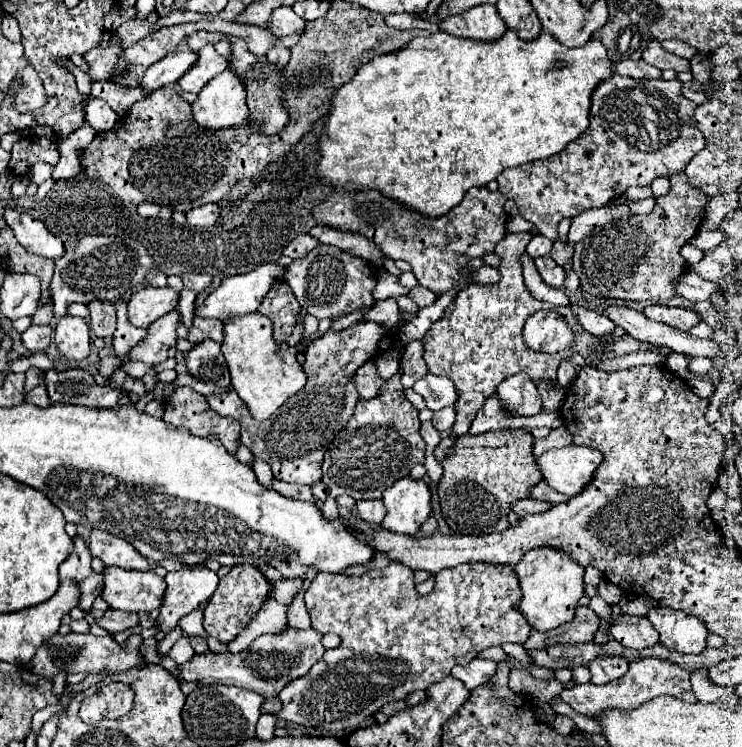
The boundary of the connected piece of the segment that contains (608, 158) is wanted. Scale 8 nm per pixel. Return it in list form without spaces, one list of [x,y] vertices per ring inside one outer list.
[[[613,74],[609,80],[599,82],[593,90],[589,128],[555,156],[503,170],[497,178],[499,192],[515,200],[519,214],[529,220],[543,236],[557,240],[557,226],[563,218],[573,218],[589,208],[601,208],[611,198],[619,198],[629,186],[649,186],[659,176],[683,172],[691,158],[699,154],[701,148],[705,148],[705,138],[693,120],[695,108],[697,104],[681,94],[679,80],[631,80]]]

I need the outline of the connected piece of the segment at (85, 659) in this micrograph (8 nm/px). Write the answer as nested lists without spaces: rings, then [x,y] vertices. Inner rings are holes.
[[[69,632],[67,636],[55,634],[47,642],[39,646],[35,656],[31,658],[31,672],[41,674],[45,678],[51,678],[59,672],[75,674],[75,672],[85,672],[85,674],[123,674],[129,672],[131,668],[137,666],[147,666],[145,656],[141,654],[143,638],[133,634],[125,640],[125,644],[119,644],[115,636],[93,636],[93,634],[75,634]]]

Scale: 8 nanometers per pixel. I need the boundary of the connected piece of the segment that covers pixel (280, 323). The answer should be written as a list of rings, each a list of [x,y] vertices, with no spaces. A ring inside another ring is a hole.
[[[279,280],[271,288],[271,292],[265,296],[257,312],[273,320],[273,336],[281,344],[281,342],[287,342],[287,338],[291,336],[297,324],[297,314],[301,312],[301,306],[295,300],[289,284],[285,280]]]

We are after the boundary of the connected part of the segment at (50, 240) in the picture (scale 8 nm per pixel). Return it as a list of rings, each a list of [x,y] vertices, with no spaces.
[[[5,210],[5,220],[9,224],[9,228],[15,232],[19,244],[37,256],[45,256],[45,258],[59,258],[65,250],[63,250],[63,242],[59,238],[55,238],[41,220],[33,218],[31,214],[25,212],[17,212],[17,210]]]

